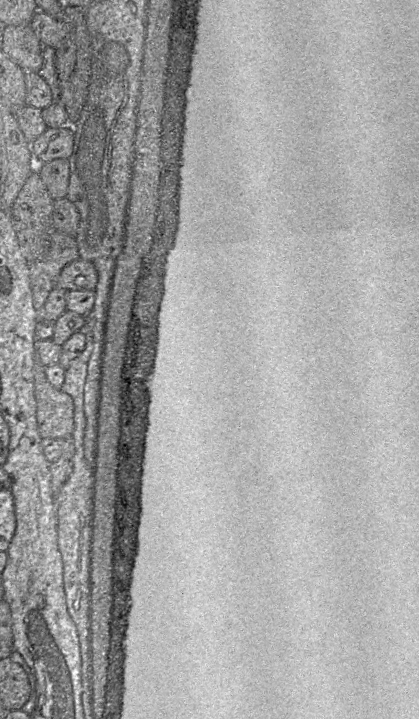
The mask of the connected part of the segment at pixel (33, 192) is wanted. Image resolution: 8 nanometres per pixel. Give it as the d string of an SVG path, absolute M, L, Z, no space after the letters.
M35 165L26 179L11 208L12 225L26 260L31 264L41 259L49 246L53 228L53 198L50 196Z

